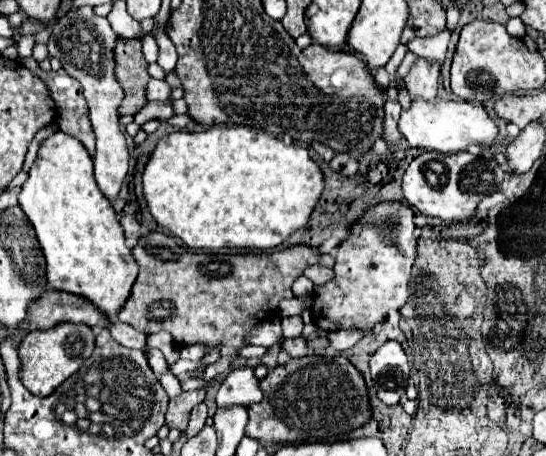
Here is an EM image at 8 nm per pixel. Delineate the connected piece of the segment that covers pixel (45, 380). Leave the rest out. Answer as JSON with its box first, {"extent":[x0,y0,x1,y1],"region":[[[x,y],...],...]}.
{"extent":[19,325,95,397],"region":[[[59,325],[47,333],[27,333],[19,343],[21,383],[37,397],[51,395],[67,377],[71,377],[95,349],[95,337],[87,325]]]}

